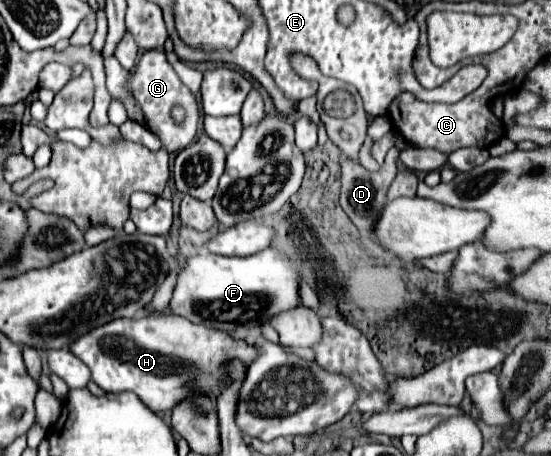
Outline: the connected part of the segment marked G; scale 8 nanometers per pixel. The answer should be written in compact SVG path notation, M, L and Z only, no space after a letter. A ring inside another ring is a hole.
M149 50L143 52L135 74L133 74L133 94L137 98L137 102L141 104L149 126L155 130L155 134L161 138L163 146L167 152L177 152L187 148L195 134L197 134L197 122L199 122L199 106L197 106L197 98L191 94L191 90L181 82L181 78L177 76L177 72L173 70L173 66L169 64L167 56L163 50ZM181 104L187 110L187 118L181 126L175 126L171 122L171 106Z

